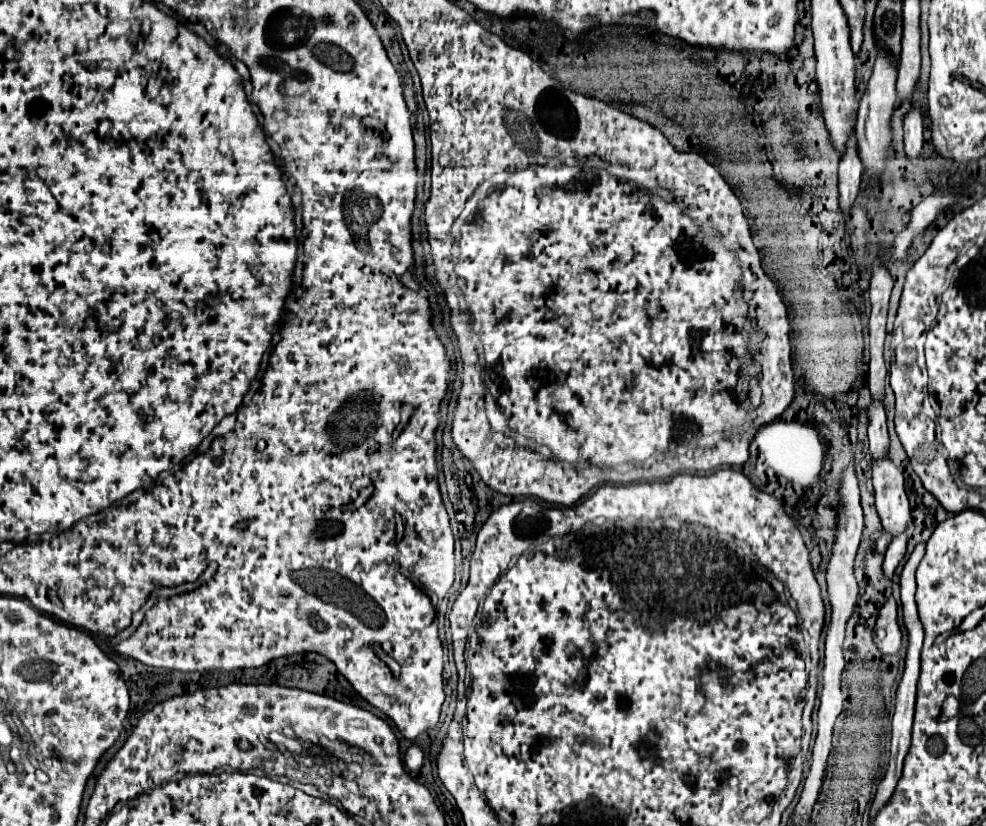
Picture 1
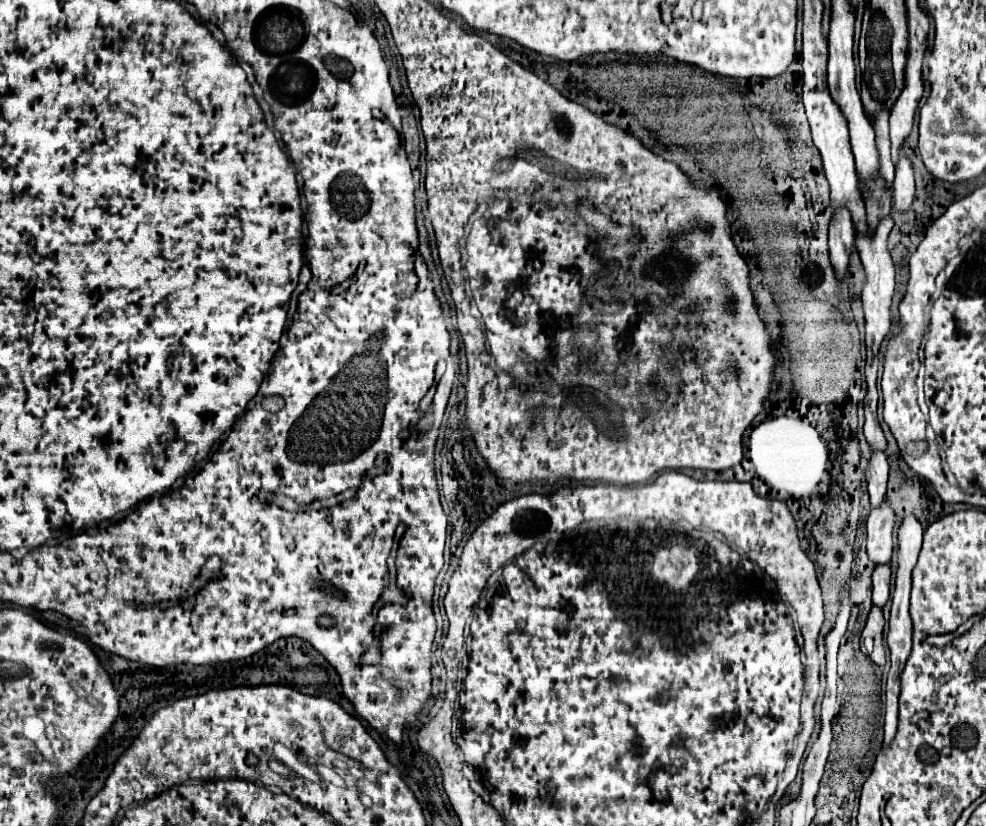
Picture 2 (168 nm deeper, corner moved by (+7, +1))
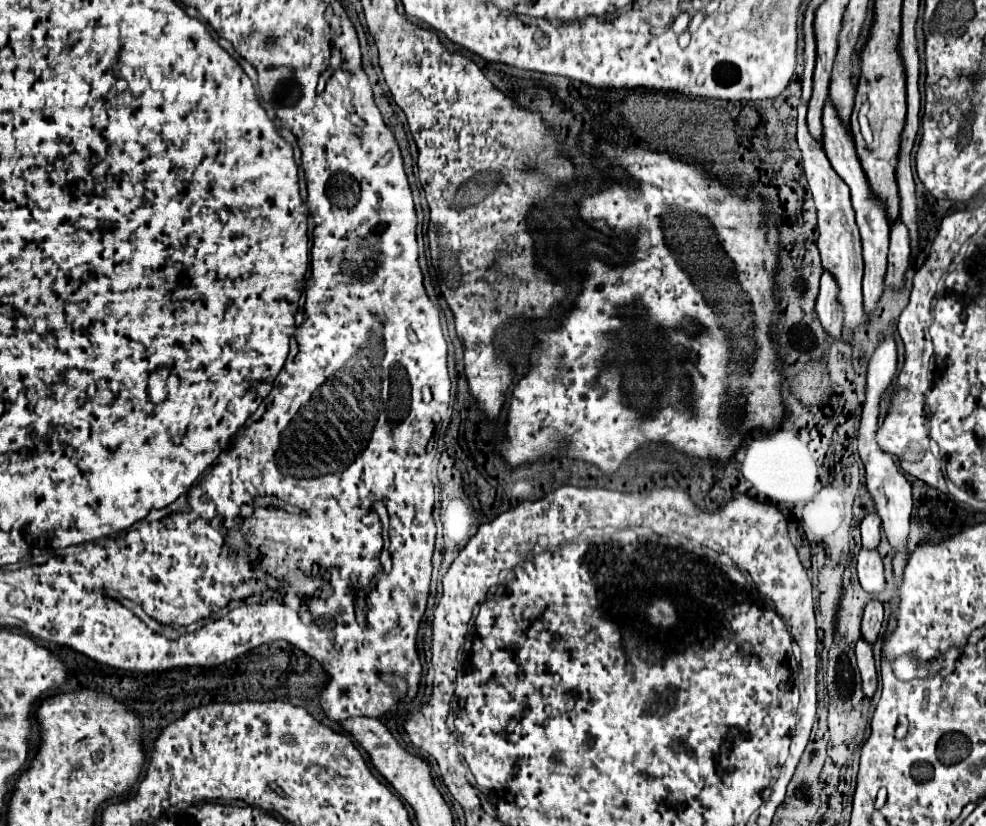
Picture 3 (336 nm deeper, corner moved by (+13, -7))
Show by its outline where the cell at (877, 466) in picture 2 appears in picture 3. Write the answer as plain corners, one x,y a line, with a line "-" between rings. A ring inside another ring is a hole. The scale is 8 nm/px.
876,511
868,513
862,519
862,545
868,549
876,549
880,543
880,515

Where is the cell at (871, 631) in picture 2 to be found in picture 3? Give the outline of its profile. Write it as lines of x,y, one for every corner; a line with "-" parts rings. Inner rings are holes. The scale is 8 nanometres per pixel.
858,639
856,643
856,659
858,659
858,669
862,675
862,689
866,693
866,697
872,697
876,691
876,665
874,665
874,657
872,657
872,645
866,639

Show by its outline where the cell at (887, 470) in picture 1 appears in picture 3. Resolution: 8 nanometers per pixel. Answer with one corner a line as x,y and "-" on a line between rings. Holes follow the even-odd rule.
862,549
858,553
858,579
860,579
860,585
872,595
884,589
886,579
884,579
884,567
878,551

